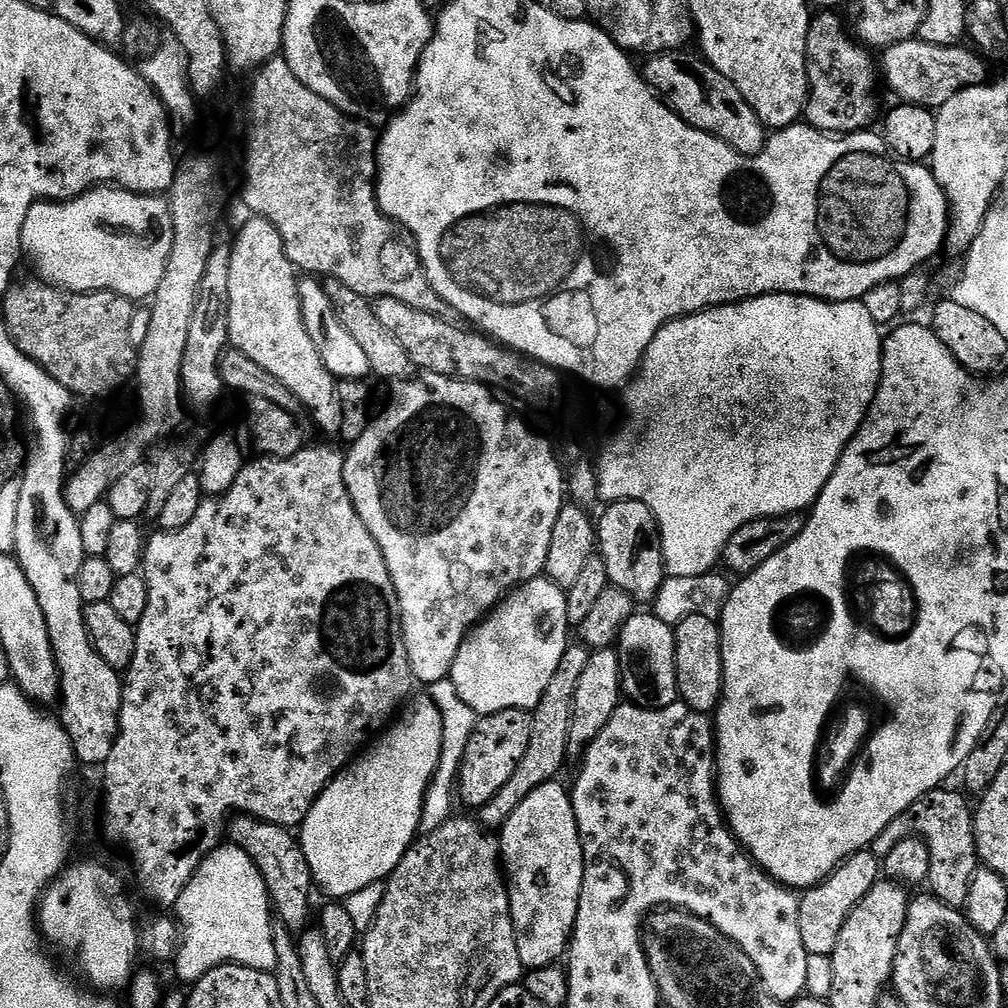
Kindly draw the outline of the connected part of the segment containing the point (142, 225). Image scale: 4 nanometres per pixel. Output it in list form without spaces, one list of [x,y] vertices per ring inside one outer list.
[[[97,186],[91,192],[83,192],[82,195],[74,197],[72,200],[62,200],[53,202],[42,200],[31,210],[24,223],[23,239],[28,239],[28,252],[32,255],[32,260],[36,263],[36,268],[40,271],[39,279],[53,286],[59,286],[70,292],[117,292],[120,296],[125,296],[127,300],[133,302],[144,302],[155,296],[158,286],[164,277],[164,271],[168,265],[168,259],[172,253],[172,233],[174,231],[171,223],[160,221],[159,212],[166,208],[166,204],[160,198],[153,198],[151,195],[142,192],[129,192],[127,188],[119,186]]]

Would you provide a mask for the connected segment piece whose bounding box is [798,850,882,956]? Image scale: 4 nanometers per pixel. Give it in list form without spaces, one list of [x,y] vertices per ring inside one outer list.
[[[870,850],[853,852],[825,879],[813,888],[803,889],[798,906],[798,930],[802,934],[802,946],[806,946],[809,956],[831,956],[834,946],[838,946],[838,934],[842,934],[842,926],[846,926],[846,918],[870,894],[870,890],[876,885],[882,876],[881,857],[875,856]]]

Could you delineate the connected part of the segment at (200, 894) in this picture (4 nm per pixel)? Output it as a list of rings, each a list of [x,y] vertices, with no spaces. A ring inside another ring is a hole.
[[[228,842],[214,849],[198,866],[194,878],[182,890],[174,916],[178,921],[178,956],[184,959],[185,985],[195,984],[220,964],[244,964],[263,972],[275,969],[274,912],[268,891],[258,866],[235,844]]]

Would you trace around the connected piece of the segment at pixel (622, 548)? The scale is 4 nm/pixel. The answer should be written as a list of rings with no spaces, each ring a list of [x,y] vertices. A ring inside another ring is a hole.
[[[613,500],[598,516],[598,554],[606,562],[608,583],[626,590],[637,605],[648,606],[656,599],[666,577],[664,551],[660,545],[660,527],[650,506],[633,500]]]

